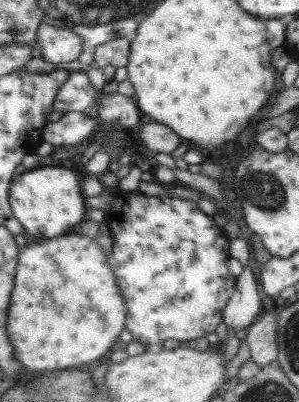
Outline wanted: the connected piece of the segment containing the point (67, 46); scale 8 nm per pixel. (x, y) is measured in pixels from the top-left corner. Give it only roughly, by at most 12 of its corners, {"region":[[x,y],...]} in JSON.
{"region":[[46,23],[36,33],[44,62],[78,58],[82,38]]}

